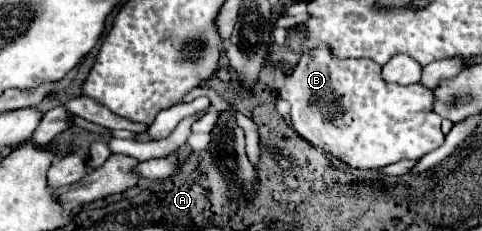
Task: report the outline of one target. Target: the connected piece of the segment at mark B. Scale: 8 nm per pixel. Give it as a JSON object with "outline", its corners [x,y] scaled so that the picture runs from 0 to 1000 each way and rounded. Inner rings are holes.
{"outline":[[[666,195],[666,212],[649,212],[649,229],[624,229],[624,264],[620,264],[612,316],[591,333],[591,377],[583,385],[579,411],[583,411],[583,429],[600,437],[600,455],[604,455],[608,558],[629,602],[637,602],[654,636],[670,645],[674,662],[687,662],[691,680],[699,680],[703,697],[720,706],[724,723],[741,723],[741,732],[790,732],[790,723],[824,706],[832,688],[869,688],[869,680],[886,671],[890,654],[915,636],[919,602],[923,602],[923,584],[915,576],[915,506],[894,481],[894,463],[898,463],[898,403],[894,403],[894,385],[886,385],[886,377],[878,377],[869,359],[844,368],[844,377],[824,368],[824,359],[799,359],[795,333],[790,333],[790,281],[782,281],[778,264],[766,264],[766,255],[716,255],[716,264],[699,264],[699,247],[691,247],[691,229],[683,229],[683,212],[674,212],[674,195]]]}

